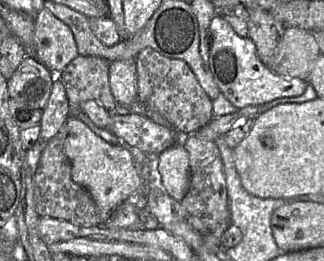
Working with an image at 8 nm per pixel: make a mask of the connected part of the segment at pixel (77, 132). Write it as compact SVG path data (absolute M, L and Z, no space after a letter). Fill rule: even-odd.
M69 117L64 125L64 152L71 162L71 176L75 183L85 188L101 211L101 223L107 223L116 209L142 188L142 178L134 166L131 154L124 148L107 143L76 117Z

